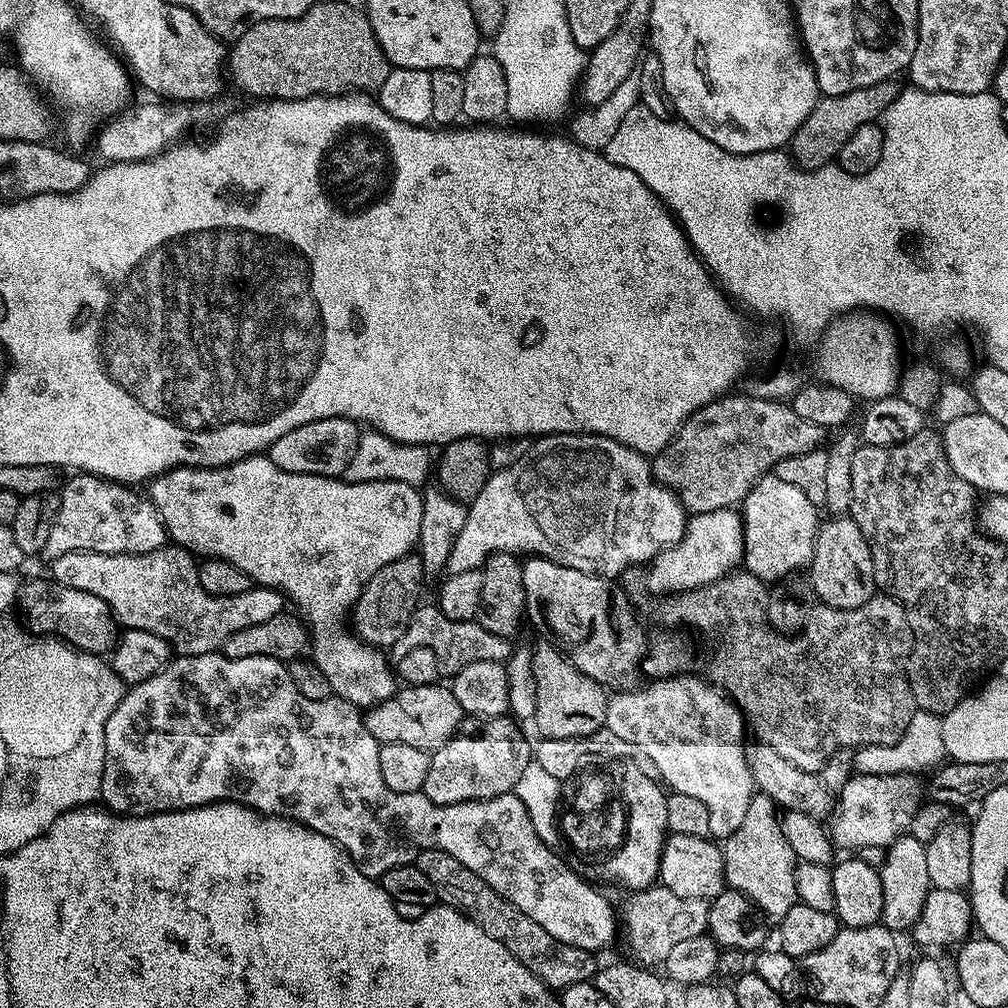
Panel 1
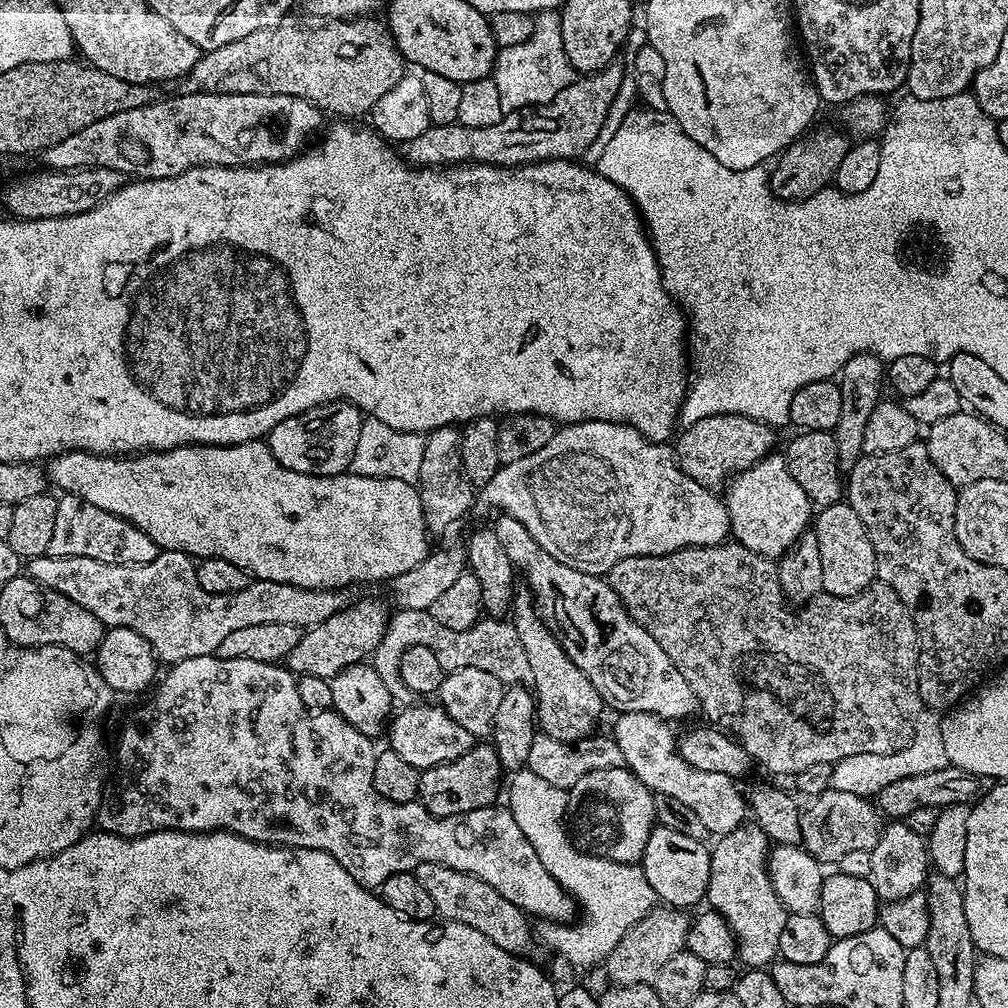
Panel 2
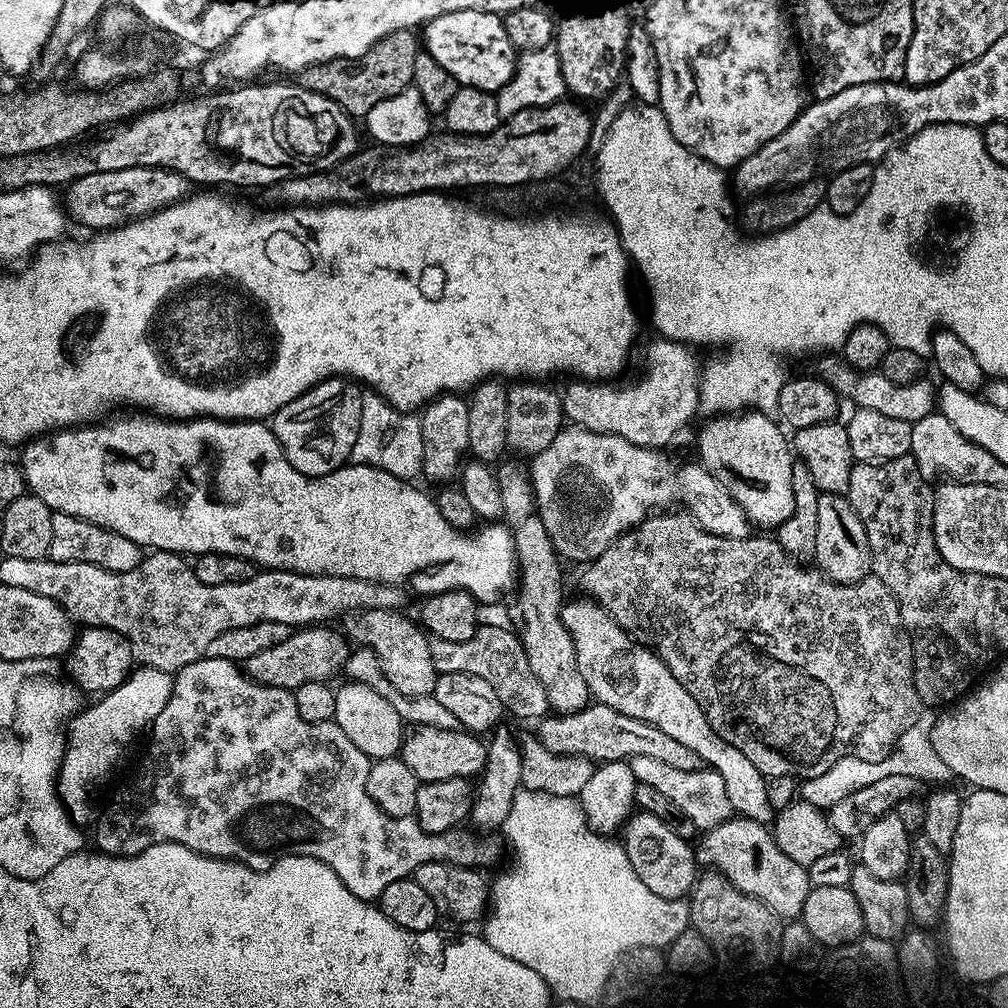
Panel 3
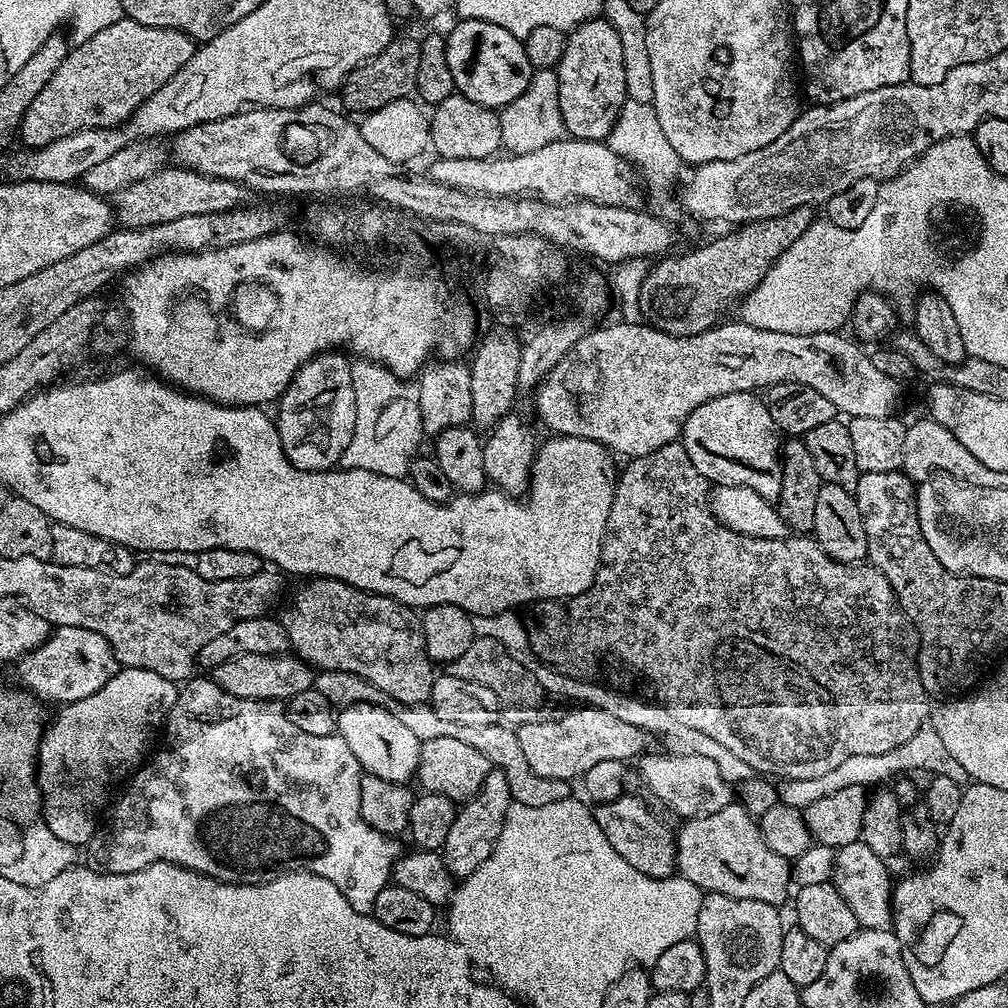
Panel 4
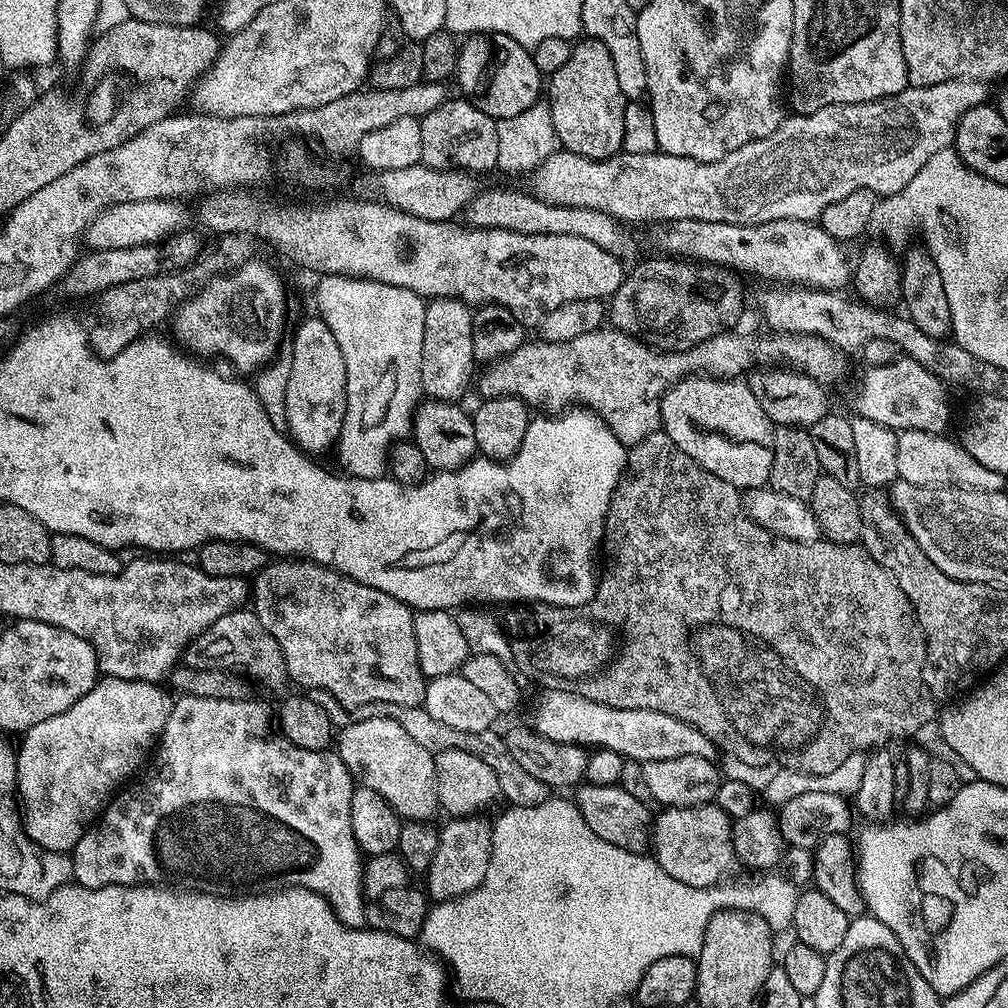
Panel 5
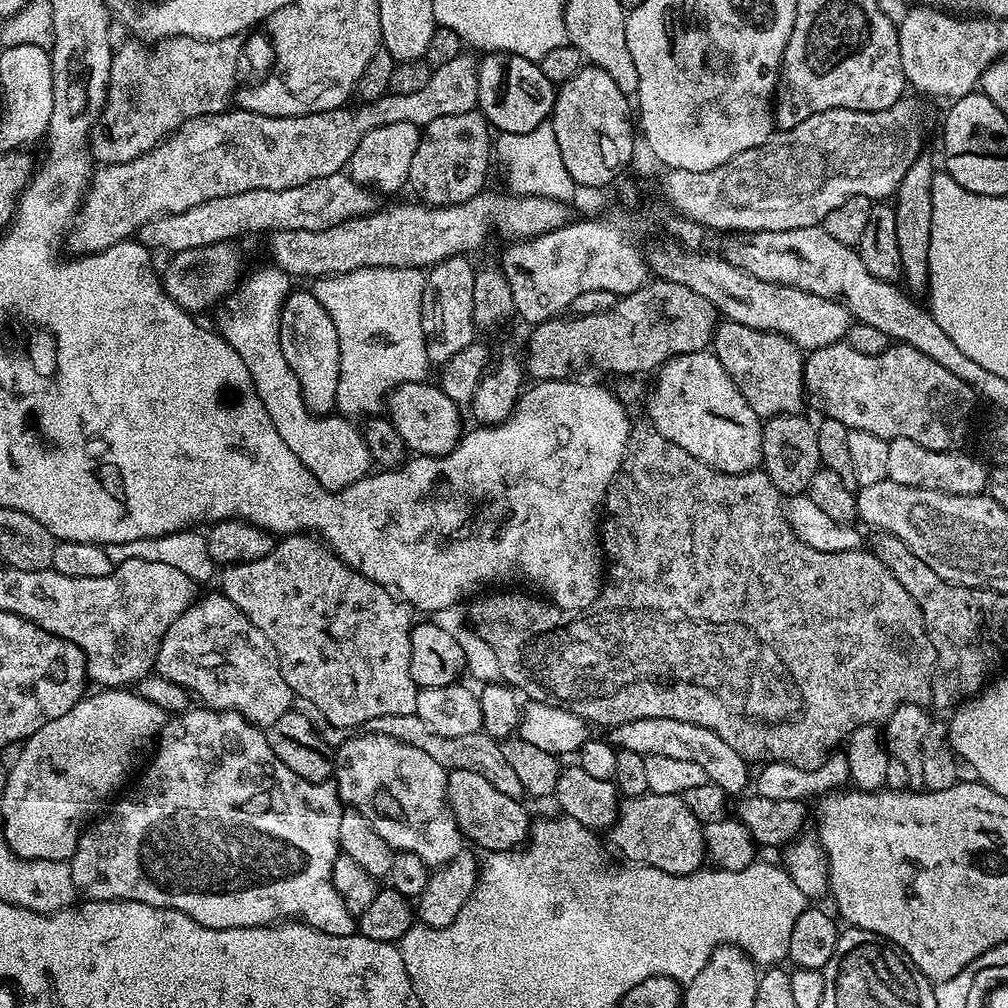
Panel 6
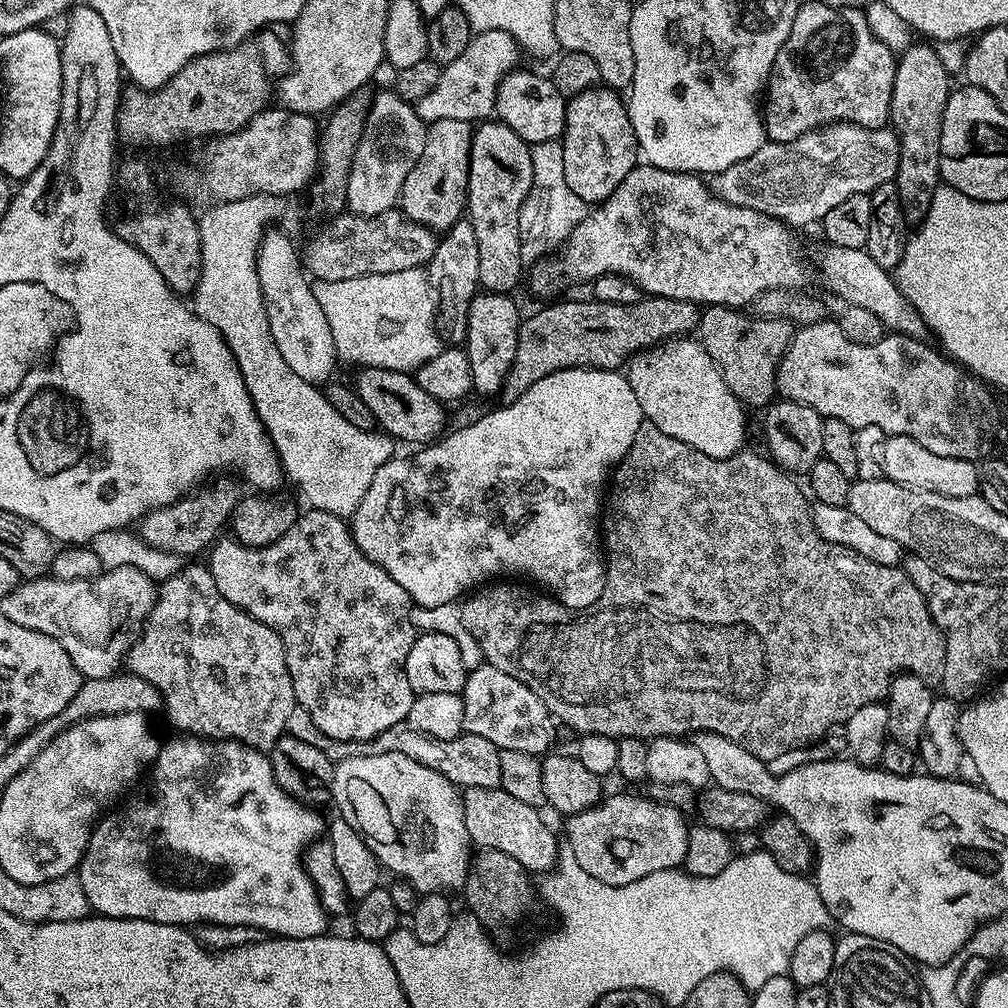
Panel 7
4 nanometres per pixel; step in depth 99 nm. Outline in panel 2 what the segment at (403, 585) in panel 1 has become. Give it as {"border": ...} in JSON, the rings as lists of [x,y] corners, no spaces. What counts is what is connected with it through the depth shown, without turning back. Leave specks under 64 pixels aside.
{"border":[[[353,599],[348,608],[334,614],[334,618],[326,618],[326,622],[313,624],[301,635],[298,646],[290,650],[286,659],[288,671],[297,677],[313,676],[331,681],[343,668],[367,661],[368,655],[383,642],[384,635],[388,632],[390,608],[381,600]]]}

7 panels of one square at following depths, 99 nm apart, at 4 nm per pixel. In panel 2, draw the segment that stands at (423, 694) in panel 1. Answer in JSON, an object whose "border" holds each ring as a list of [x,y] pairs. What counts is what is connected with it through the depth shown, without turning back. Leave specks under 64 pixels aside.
{"border":[[[416,703],[408,706],[413,708],[408,708],[405,712],[397,711],[391,717],[386,728],[387,747],[391,752],[399,754],[405,762],[410,762],[410,766],[423,770],[446,762],[454,762],[454,758],[462,758],[462,754],[471,750],[474,746],[474,737],[470,730],[458,726],[458,722],[454,722],[454,718],[450,718],[450,714],[446,714],[446,710],[435,703]]]}

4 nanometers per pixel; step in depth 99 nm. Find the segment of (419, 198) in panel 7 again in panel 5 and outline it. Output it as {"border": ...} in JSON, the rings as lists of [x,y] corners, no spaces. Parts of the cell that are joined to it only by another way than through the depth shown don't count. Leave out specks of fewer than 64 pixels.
{"border":[[[449,98],[438,110],[419,117],[422,130],[422,154],[420,163],[428,168],[459,170],[469,174],[493,171],[498,162],[497,121],[482,114],[467,98]]]}

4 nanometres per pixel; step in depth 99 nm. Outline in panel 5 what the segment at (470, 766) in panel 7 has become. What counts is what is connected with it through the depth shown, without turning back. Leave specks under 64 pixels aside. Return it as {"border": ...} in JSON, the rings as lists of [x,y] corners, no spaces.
{"border":[[[381,704],[378,712],[379,715],[398,722],[398,726],[402,726],[402,730],[406,730],[406,734],[410,734],[410,738],[414,738],[414,742],[418,742],[418,746],[430,750],[433,754],[446,750],[462,750],[466,754],[474,754],[478,758],[482,758],[482,762],[486,762],[486,766],[490,766],[490,770],[494,770],[500,783],[500,795],[505,801],[508,799],[509,805],[517,808],[538,806],[543,800],[549,799],[550,789],[542,782],[538,782],[538,778],[533,778],[527,770],[522,770],[520,763],[514,762],[510,750],[504,745],[503,735],[495,736],[495,731],[492,730],[487,732],[450,730],[450,726],[442,726],[442,722],[434,722],[434,718],[430,718],[430,714],[423,706],[407,708],[406,706]]]}

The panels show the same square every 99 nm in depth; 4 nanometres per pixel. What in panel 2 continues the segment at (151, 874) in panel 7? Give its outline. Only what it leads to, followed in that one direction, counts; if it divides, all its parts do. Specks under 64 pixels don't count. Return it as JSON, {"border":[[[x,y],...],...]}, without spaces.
{"border":[[[213,654],[186,658],[182,662],[171,665],[167,671],[164,681],[162,681],[163,676],[159,681],[160,689],[158,684],[155,691],[151,693],[152,701],[145,708],[138,709],[133,720],[125,722],[124,729],[116,740],[116,777],[113,778],[109,788],[107,785],[103,789],[100,808],[96,811],[95,823],[103,831],[115,836],[145,836],[151,832],[165,832],[171,828],[176,829],[177,832],[215,832],[220,829],[259,844],[285,848],[313,848],[330,854],[330,858],[339,862],[342,870],[346,870],[346,874],[354,878],[354,882],[373,890],[379,889],[380,884],[386,882],[386,878],[390,878],[390,874],[411,872],[422,862],[438,862],[442,866],[450,866],[454,870],[462,870],[482,878],[486,886],[494,886],[494,890],[498,890],[502,898],[514,902],[514,906],[518,906],[531,917],[541,916],[544,922],[572,922],[577,919],[576,900],[553,878],[546,870],[546,866],[542,866],[534,846],[530,846],[526,834],[518,830],[518,822],[514,822],[514,814],[511,810],[506,806],[493,806],[470,810],[466,814],[457,816],[435,816],[416,800],[403,804],[382,798],[382,794],[374,790],[372,781],[372,771],[378,751],[377,745],[372,745],[375,744],[373,737],[362,734],[357,728],[350,726],[350,722],[346,722],[346,718],[342,718],[334,710],[314,712],[308,709],[302,698],[298,698],[297,677],[289,672],[287,667],[279,663],[254,662],[250,658],[223,660],[222,657]]]}

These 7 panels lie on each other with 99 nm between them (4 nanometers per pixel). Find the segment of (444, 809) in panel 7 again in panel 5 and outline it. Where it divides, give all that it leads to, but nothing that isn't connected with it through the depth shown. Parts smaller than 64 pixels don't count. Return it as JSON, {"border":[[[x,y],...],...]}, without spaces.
{"border":[[[373,714],[365,720],[346,725],[338,732],[338,755],[353,781],[361,788],[369,788],[374,790],[374,794],[380,794],[401,821],[428,822],[435,812],[441,811],[436,757],[430,750],[418,746],[418,742],[414,742],[414,738],[410,738],[398,722]]]}

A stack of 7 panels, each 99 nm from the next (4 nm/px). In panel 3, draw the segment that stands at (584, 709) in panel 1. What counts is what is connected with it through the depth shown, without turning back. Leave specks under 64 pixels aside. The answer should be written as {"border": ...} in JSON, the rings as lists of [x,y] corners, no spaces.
{"border":[[[520,458],[508,459],[499,461],[495,474],[504,507],[502,520],[512,534],[518,565],[516,601],[510,604],[512,628],[526,650],[526,662],[530,662],[534,678],[538,678],[538,682],[542,682],[542,690],[546,690],[549,709],[556,714],[577,712],[588,707],[590,693],[586,678],[582,678],[582,670],[578,670],[572,635],[560,617],[565,599],[564,576],[560,573],[562,560],[552,547],[546,526],[542,526],[542,518],[536,513],[536,492],[532,489],[529,465]]]}

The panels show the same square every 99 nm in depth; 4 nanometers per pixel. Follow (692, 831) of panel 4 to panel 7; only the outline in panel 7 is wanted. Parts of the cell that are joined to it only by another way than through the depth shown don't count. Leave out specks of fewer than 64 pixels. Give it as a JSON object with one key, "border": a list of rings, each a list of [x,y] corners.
{"border":[[[614,794],[565,820],[572,858],[604,885],[629,885],[652,873],[679,869],[684,863],[689,825],[679,807],[642,794]]]}

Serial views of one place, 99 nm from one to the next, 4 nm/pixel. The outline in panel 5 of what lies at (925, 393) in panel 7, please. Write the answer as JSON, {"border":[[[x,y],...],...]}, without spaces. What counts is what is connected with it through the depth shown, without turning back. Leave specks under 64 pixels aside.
{"border":[[[901,358],[890,362],[886,366],[874,366],[873,368],[865,367],[863,369],[864,373],[860,376],[860,385],[856,388],[856,397],[852,400],[853,413],[856,416],[861,416],[862,418],[868,418],[870,422],[878,422],[878,426],[886,426],[887,428],[893,428],[897,434],[905,432],[906,430],[922,430],[923,432],[938,432],[941,434],[947,433],[948,423],[952,420],[952,404],[948,401],[948,393],[950,393],[950,388],[943,381],[935,377],[934,374],[926,370],[926,367],[920,366],[918,362],[914,362],[907,358]]]}

